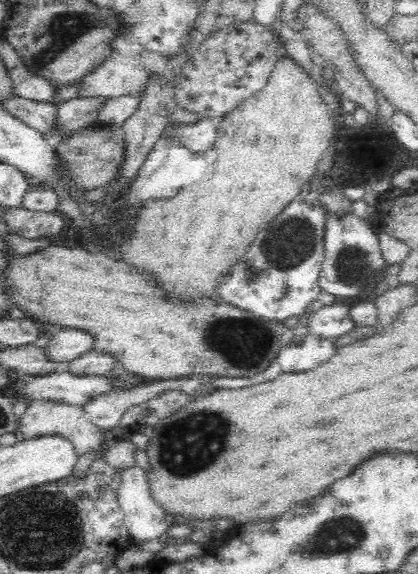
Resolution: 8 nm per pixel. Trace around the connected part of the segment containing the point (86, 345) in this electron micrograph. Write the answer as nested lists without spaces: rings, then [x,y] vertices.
[[[58,328],[43,350],[52,361],[70,363],[92,351],[94,344],[95,337],[82,329]]]

